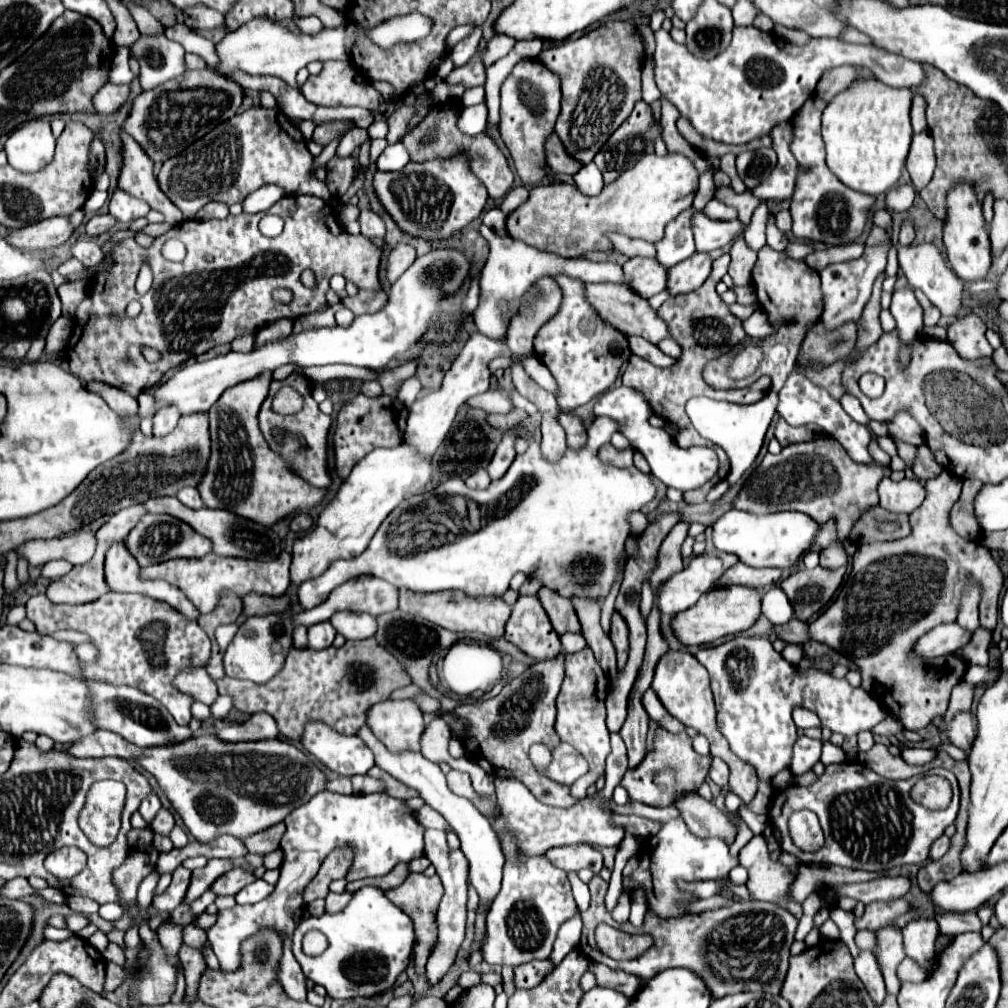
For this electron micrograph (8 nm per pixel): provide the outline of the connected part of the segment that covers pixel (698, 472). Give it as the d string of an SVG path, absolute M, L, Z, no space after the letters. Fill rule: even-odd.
M619 386L619 388L607 390L603 396L599 396L599 402L595 404L595 414L609 416L623 424L623 434L629 438L629 442L633 444L635 450L643 452L643 456L647 458L647 462L651 466L651 474L657 476L665 486L687 492L693 488L701 488L707 480L711 480L717 474L719 458L717 458L715 450L707 448L707 446L679 448L675 444L675 440L663 428L653 428L649 424L649 418L653 412L651 412L649 404L645 402L645 398L633 388Z

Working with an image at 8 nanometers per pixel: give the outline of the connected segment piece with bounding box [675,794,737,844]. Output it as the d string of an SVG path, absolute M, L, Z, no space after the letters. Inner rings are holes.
M693 794L693 796L679 798L675 806L681 810L689 830L699 838L717 836L733 844L737 830L733 830L733 824L729 822L729 818L713 802L707 802L705 798Z

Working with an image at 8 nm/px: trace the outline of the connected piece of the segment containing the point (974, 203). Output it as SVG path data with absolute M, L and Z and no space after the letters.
M957 182L947 194L947 214L943 220L943 242L947 248L947 256L951 268L965 282L975 282L985 278L991 266L991 242L987 222L983 218L981 200L975 194L975 186L971 182Z

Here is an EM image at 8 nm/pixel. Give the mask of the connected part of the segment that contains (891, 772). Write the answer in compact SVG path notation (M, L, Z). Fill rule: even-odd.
M875 744L869 752L859 752L859 760L881 774L883 778L899 780L899 778L911 778L915 774L925 774L929 770L927 766L909 766L901 756L893 756L887 746Z

